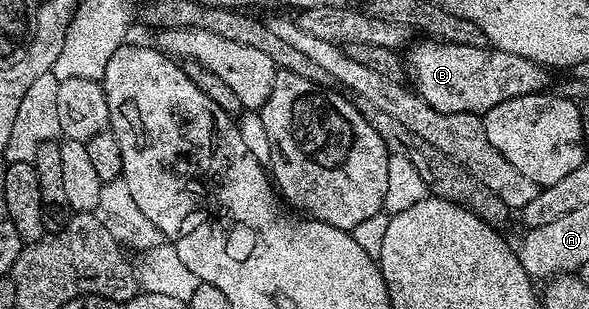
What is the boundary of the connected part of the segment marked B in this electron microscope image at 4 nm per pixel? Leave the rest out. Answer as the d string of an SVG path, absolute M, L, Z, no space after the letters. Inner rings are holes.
M429 38L419 39L411 43L404 52L404 68L410 74L409 83L418 97L432 110L444 114L464 114L472 112L485 114L492 106L500 106L500 102L508 102L512 98L520 98L537 92L545 93L550 84L551 69L544 64L537 64L528 58L520 58L520 54L508 54L504 50L487 46L464 46L463 44L443 44L441 40Z

